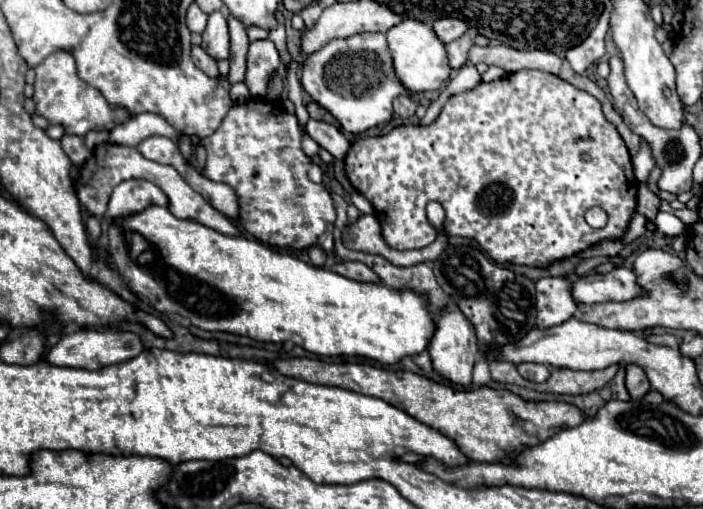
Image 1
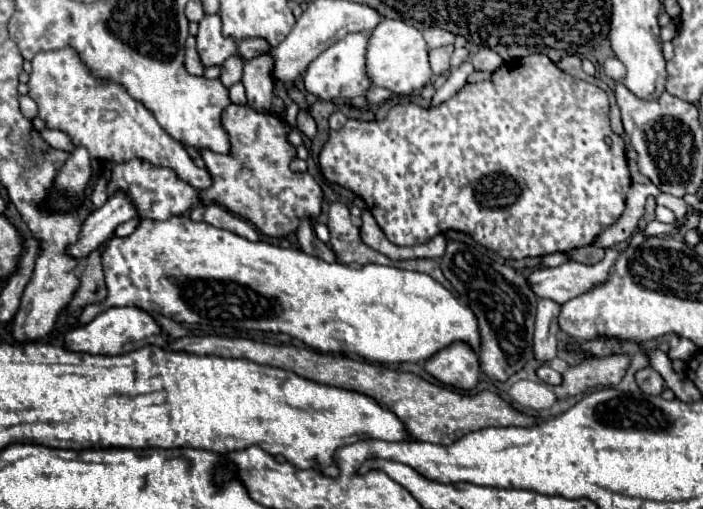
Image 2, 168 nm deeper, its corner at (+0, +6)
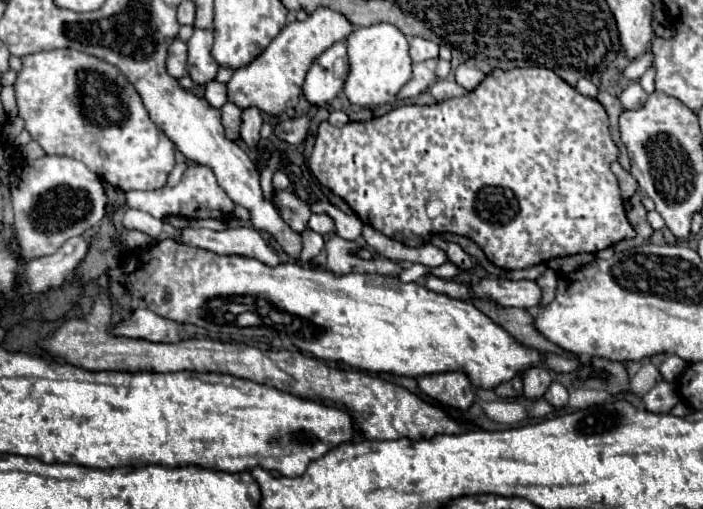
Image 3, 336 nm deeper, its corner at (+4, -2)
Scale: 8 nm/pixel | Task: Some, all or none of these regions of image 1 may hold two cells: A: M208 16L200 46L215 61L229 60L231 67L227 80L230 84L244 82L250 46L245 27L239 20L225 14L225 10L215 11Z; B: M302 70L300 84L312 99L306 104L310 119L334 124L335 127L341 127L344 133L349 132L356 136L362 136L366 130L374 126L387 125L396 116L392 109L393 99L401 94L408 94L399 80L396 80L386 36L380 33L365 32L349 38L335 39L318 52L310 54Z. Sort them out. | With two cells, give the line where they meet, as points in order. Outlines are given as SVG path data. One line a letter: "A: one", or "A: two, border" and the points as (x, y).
A: two, border (226, 14), (229, 35), (228, 59)
B: two, border (312, 101), (316, 101), (324, 107), (337, 120), (340, 126)

